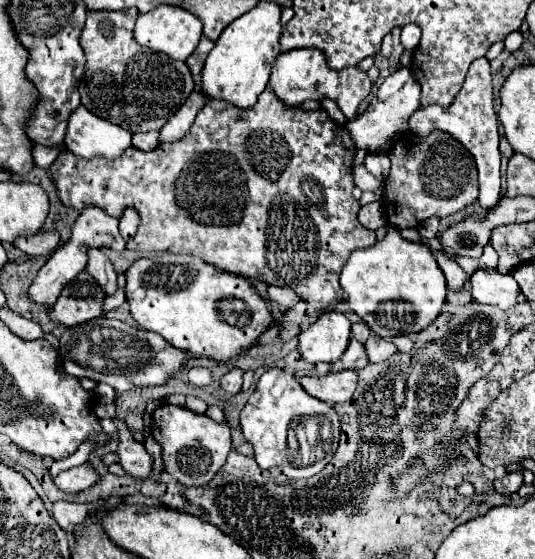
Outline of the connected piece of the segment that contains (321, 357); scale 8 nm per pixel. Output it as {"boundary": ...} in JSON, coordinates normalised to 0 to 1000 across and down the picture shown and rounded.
{"boundary":[[[634,555],[607,558],[589,580],[559,597],[559,630],[578,651],[626,648],[649,626],[656,576]]]}

